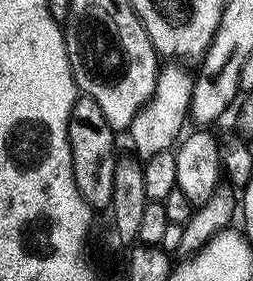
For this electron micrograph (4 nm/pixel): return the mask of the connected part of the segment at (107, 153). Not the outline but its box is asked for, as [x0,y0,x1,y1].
[68,93,118,212]

